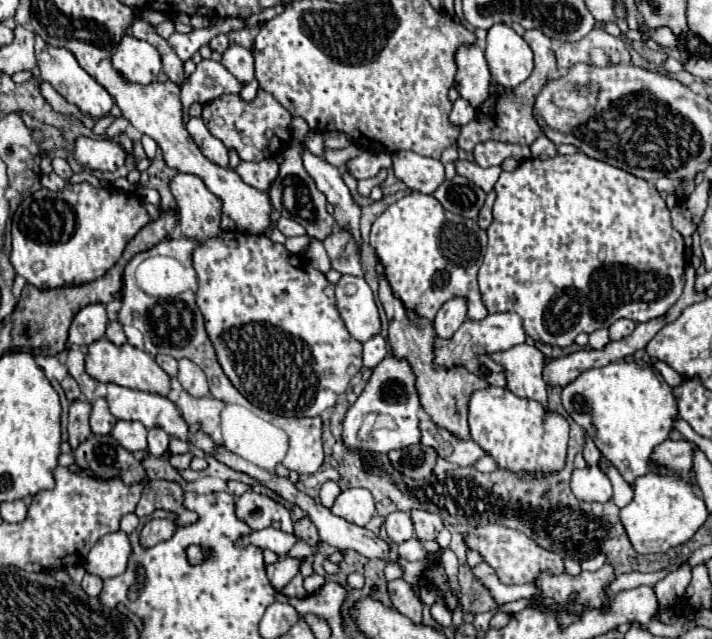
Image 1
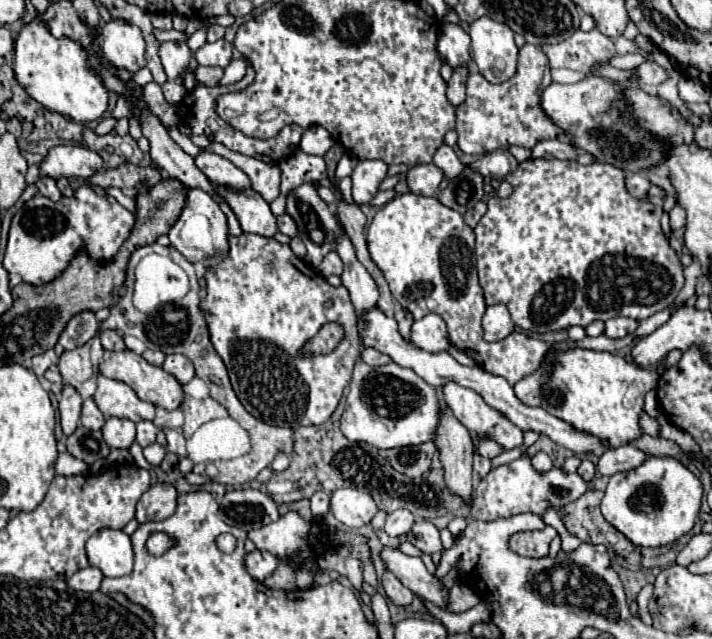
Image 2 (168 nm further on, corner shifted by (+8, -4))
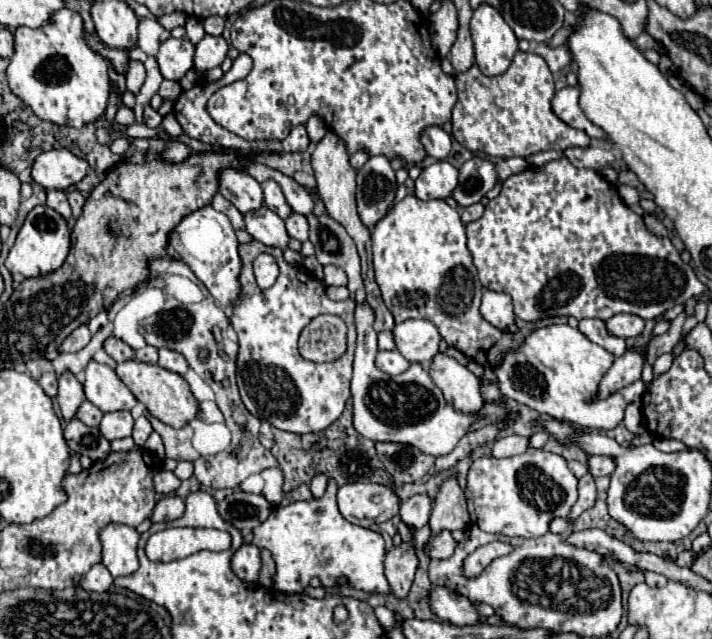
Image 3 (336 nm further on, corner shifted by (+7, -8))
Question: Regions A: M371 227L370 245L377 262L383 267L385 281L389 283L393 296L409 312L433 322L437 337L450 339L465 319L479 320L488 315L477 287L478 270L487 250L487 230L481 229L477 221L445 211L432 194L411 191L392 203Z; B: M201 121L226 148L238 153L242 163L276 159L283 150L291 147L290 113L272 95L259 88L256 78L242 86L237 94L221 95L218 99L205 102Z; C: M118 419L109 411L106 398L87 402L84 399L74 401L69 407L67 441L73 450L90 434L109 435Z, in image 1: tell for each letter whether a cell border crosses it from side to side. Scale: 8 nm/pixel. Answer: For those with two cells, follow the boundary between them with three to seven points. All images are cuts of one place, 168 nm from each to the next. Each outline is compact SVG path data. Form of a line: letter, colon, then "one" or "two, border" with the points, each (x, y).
A: two, border (467, 318), (467, 301), (462, 296), (454, 296), (437, 311), (433, 321)
B: two, border (259, 88), (251, 102), (242, 101), (237, 94)
C: two, border (91, 402), (88, 423), (92, 433)

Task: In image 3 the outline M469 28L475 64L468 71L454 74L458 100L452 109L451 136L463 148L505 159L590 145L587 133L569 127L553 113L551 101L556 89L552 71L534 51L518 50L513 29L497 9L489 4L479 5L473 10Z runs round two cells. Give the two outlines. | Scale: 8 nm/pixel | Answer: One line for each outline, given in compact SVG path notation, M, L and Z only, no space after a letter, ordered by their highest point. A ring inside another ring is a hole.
M489 4L473 10L469 23L473 40L475 64L488 77L506 73L517 53L518 39L503 16Z
M517 51L506 73L488 77L483 75L476 64L468 71L454 74L458 91L457 104L452 109L451 135L463 148L472 152L486 153L490 157L500 159L510 157L527 157L540 151L563 151L569 147L587 147L592 142L587 133L573 129L561 121L551 110L552 97L555 94L553 73L541 56L534 51Z

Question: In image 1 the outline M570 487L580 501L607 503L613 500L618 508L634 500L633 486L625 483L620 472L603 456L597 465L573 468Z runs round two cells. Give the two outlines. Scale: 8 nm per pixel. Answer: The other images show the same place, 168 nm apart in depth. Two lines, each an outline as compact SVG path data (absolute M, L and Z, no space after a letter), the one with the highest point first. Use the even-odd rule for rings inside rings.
M600 456L597 467L608 476L613 488L613 502L618 508L626 507L634 500L633 486L625 483L620 472L612 466L603 456Z
M597 465L573 468L570 487L573 495L580 501L607 503L613 500L610 479Z

